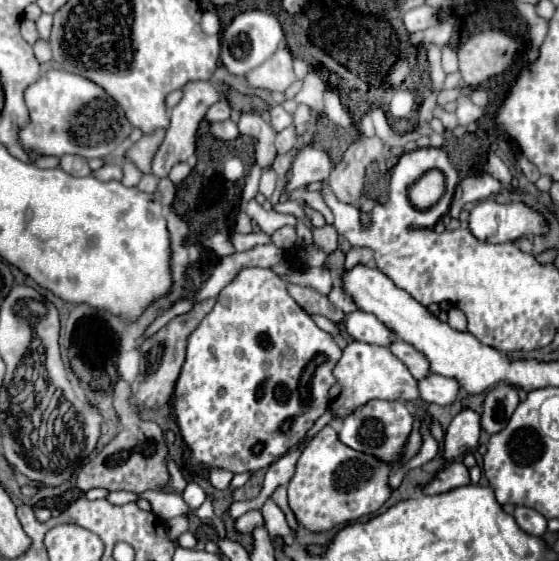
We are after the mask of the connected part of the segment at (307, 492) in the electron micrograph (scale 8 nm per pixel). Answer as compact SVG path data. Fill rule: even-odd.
M325 425L305 447L297 461L297 471L287 485L289 507L297 521L311 533L323 533L335 525L357 521L375 513L391 495L387 485L393 465L387 465L371 455L345 447L337 431Z

